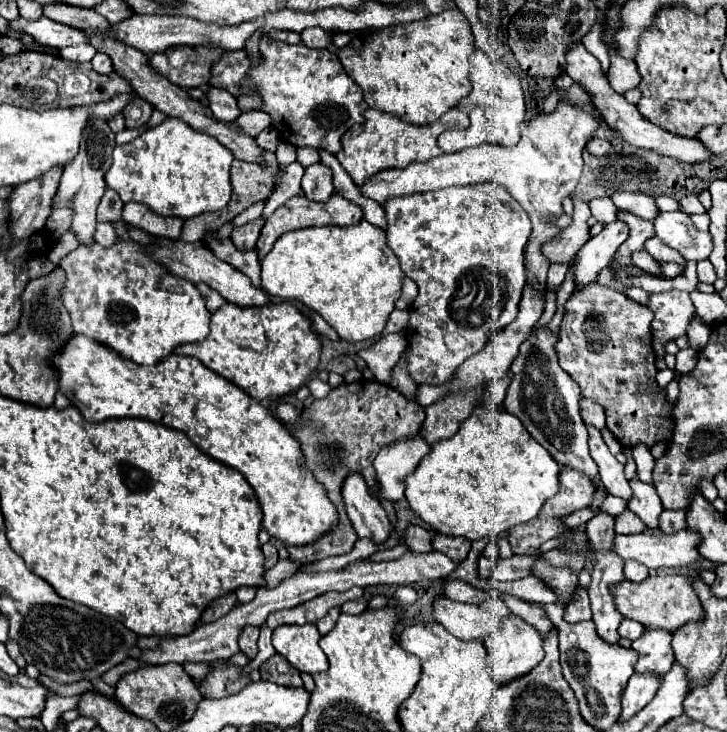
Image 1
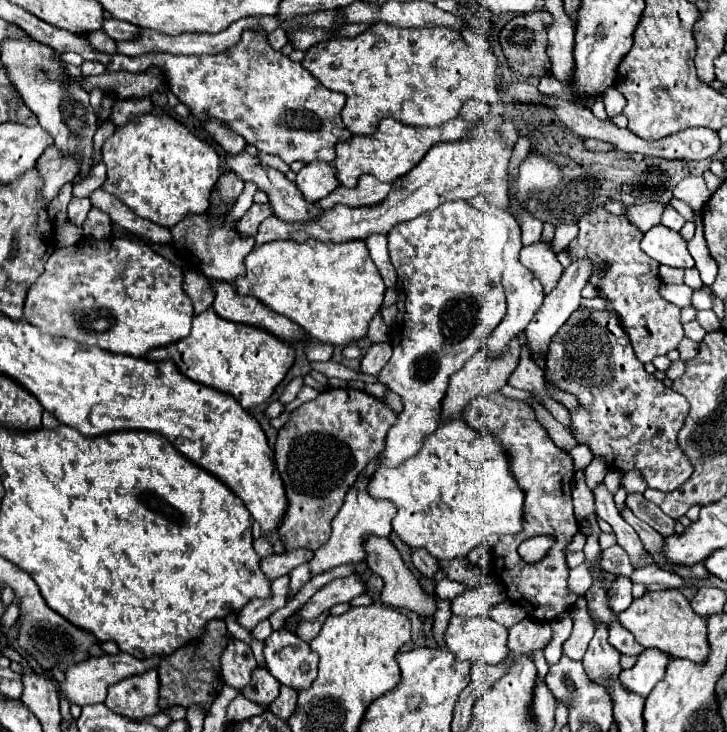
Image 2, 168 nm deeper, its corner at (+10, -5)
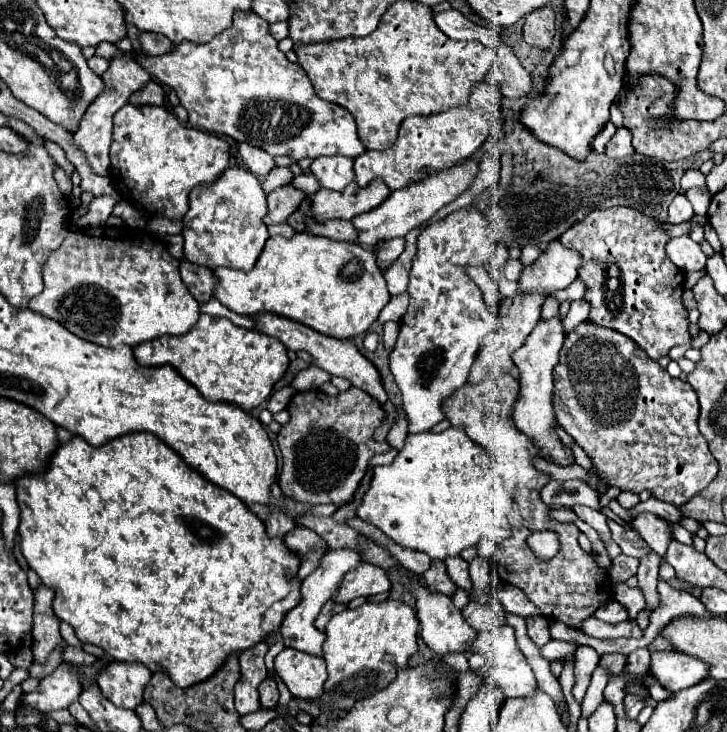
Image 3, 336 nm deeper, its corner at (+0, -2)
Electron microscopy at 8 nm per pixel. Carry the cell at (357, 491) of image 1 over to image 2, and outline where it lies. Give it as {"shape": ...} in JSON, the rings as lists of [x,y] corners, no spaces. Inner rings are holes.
{"shape":[[[368,536],[368,540],[364,542],[364,550],[366,550],[366,564],[372,572],[376,572],[378,576],[382,576],[384,580],[384,590],[382,590],[382,602],[386,606],[394,606],[394,608],[408,608],[418,612],[420,616],[430,616],[436,612],[436,602],[432,596],[426,596],[420,588],[420,584],[414,580],[412,572],[404,566],[398,548],[382,536]]]}

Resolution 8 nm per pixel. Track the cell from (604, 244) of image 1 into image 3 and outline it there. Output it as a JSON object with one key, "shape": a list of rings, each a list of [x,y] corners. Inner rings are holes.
{"shape":[[[554,317],[554,321],[540,321],[534,331],[530,333],[530,337],[526,339],[526,343],[522,345],[522,349],[512,353],[512,361],[520,371],[520,393],[518,399],[514,403],[514,411],[512,411],[512,419],[514,425],[534,441],[534,447],[540,451],[540,455],[544,459],[548,459],[550,463],[556,463],[560,467],[568,467],[574,463],[574,455],[570,451],[570,447],[562,445],[556,427],[556,415],[554,415],[554,379],[552,379],[552,371],[554,365],[558,363],[558,353],[564,345],[564,329],[562,329],[562,319]]]}

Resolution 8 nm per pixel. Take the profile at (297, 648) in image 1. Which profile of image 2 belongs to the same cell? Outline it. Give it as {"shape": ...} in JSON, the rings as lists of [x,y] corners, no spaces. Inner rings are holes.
{"shape":[[[276,630],[264,642],[266,666],[280,684],[304,690],[318,674],[318,656],[290,630]]]}

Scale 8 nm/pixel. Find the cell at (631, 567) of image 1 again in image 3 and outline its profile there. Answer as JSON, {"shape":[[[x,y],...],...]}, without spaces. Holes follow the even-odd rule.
{"shape":[[[612,599],[610,603],[602,605],[602,609],[598,609],[598,611],[594,613],[594,617],[596,617],[596,619],[600,619],[600,621],[604,621],[604,623],[616,625],[616,623],[626,621],[626,619],[628,619],[628,613],[626,613],[626,609],[624,609],[618,601],[614,601],[614,599]]]}

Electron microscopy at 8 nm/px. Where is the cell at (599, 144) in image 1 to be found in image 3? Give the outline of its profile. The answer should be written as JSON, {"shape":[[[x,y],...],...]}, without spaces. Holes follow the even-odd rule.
{"shape":[[[618,129],[614,133],[614,137],[606,143],[606,155],[612,157],[612,159],[622,159],[622,157],[628,157],[634,153],[634,147],[632,147],[632,137],[630,137],[630,131],[628,129]]]}

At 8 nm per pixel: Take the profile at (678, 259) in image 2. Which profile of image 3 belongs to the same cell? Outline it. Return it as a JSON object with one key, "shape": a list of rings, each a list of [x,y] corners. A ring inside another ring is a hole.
{"shape":[[[688,235],[674,237],[666,245],[666,255],[684,273],[702,271],[706,267],[706,255],[704,255],[704,251]]]}

